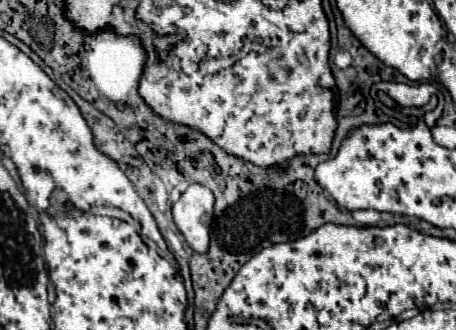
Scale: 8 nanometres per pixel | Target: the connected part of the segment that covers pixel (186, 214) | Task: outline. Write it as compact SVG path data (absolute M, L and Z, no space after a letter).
M189 184L189 188L171 208L173 222L185 236L187 244L197 252L205 252L209 248L209 224L213 218L213 204L215 196L207 186Z

